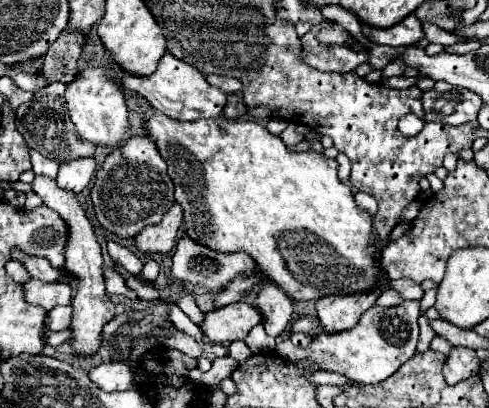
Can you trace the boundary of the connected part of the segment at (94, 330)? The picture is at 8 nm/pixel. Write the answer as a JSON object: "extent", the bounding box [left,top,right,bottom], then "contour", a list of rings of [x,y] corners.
{"extent":[31,176,115,356],"contour":[[[35,176],[31,186],[33,186],[35,194],[39,194],[43,198],[43,204],[57,210],[69,226],[69,242],[65,248],[65,258],[67,258],[65,268],[71,270],[81,280],[77,294],[75,294],[75,300],[71,304],[73,306],[73,324],[71,324],[73,338],[71,338],[71,342],[73,342],[73,348],[77,354],[93,356],[93,354],[97,354],[97,350],[101,346],[103,324],[115,316],[115,304],[109,300],[107,290],[105,290],[105,278],[103,278],[103,270],[101,270],[101,266],[103,266],[101,246],[97,242],[97,236],[93,232],[91,222],[83,214],[83,208],[73,192],[61,190],[55,180],[45,178],[45,176]]]}

